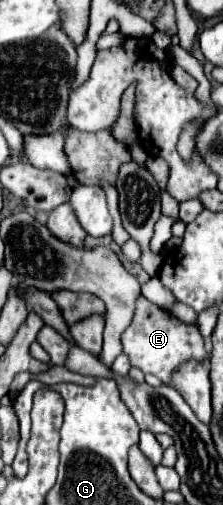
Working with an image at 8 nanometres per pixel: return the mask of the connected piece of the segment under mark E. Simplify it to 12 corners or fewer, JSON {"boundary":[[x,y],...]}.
{"boundary":[[147,298],[121,336],[133,368],[173,386],[189,360],[205,362],[197,326]]}

